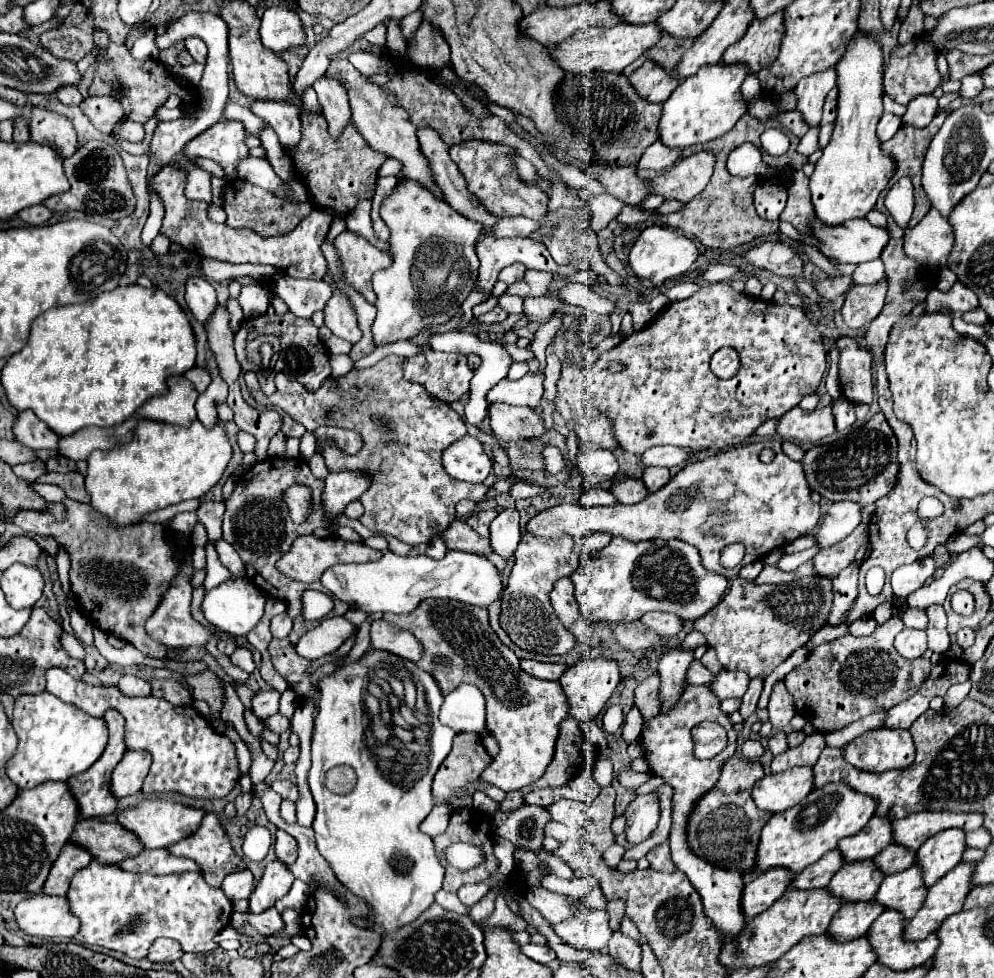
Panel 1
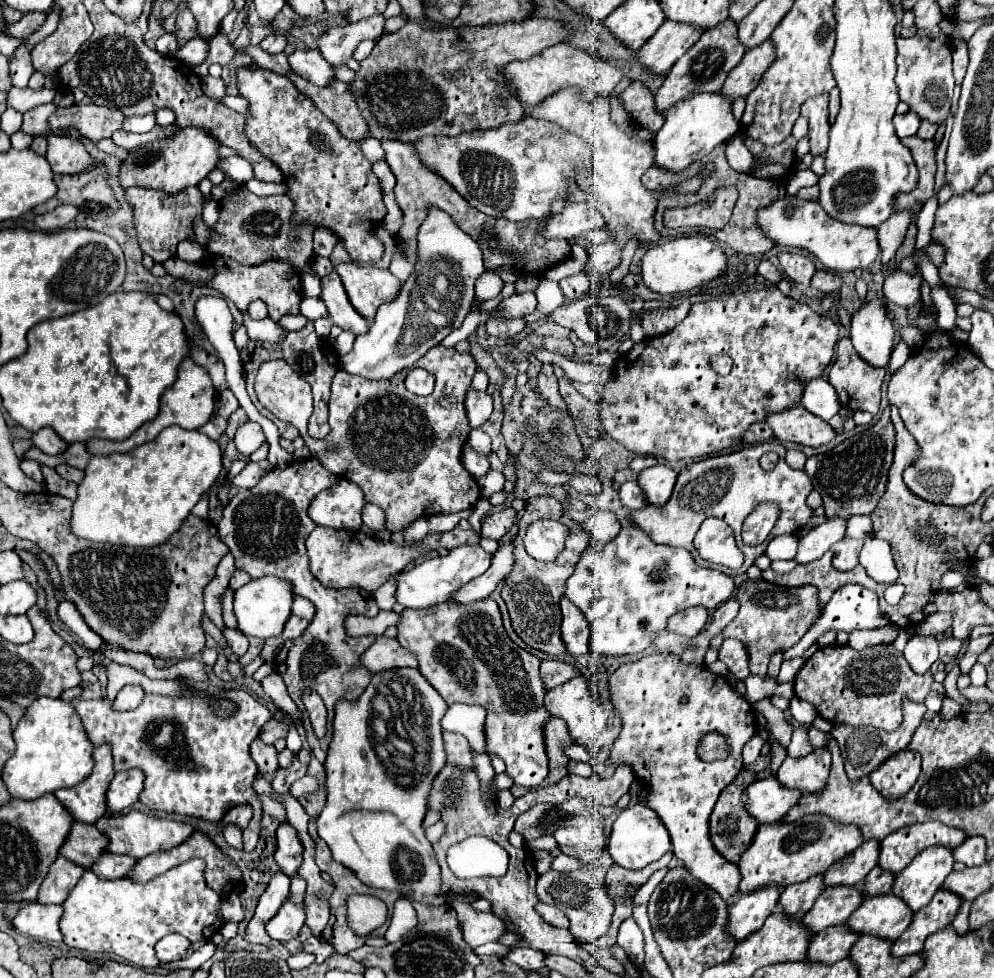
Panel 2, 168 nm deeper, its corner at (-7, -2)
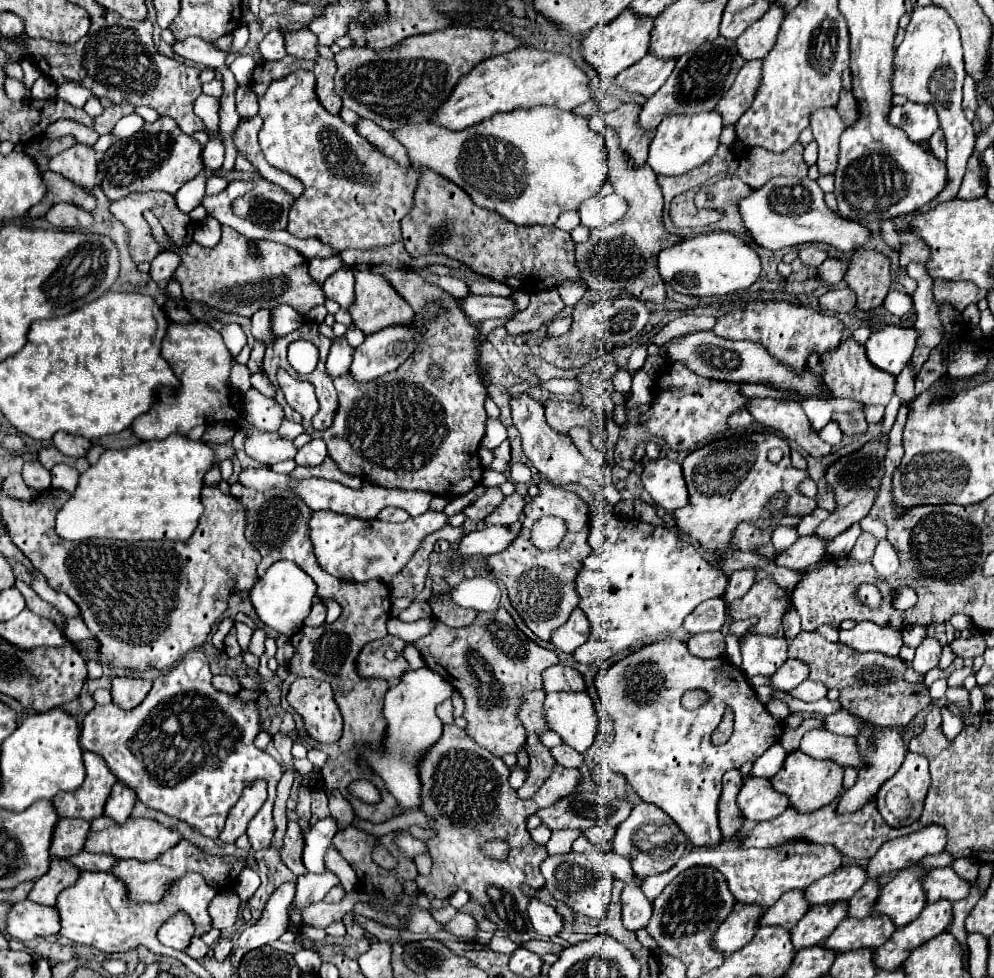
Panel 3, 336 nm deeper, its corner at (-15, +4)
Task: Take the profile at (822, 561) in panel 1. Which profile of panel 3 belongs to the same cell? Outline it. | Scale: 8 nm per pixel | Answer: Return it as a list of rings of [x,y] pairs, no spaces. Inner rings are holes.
[[[862,533],[854,545],[854,549],[850,551],[850,557],[854,557],[856,561],[870,561],[874,555],[874,549],[878,545],[878,539],[872,533]]]

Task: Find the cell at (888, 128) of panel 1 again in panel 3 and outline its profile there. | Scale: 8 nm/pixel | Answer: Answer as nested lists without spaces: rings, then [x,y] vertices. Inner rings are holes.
[[[906,101],[904,105],[894,105],[888,115],[888,123],[902,129],[906,137],[914,143],[928,141],[932,133],[940,127],[936,109],[932,109],[932,105],[920,105],[914,101]]]

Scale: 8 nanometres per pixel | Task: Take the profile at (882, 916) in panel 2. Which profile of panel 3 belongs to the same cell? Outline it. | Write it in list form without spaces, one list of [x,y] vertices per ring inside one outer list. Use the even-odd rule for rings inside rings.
[[[868,915],[862,921],[846,917],[828,939],[822,941],[824,949],[846,953],[854,949],[876,949],[896,931],[894,923],[884,915]]]

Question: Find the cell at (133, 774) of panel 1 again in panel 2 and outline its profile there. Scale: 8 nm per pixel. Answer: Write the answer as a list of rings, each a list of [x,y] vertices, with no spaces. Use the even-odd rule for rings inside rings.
[[[140,769],[116,773],[106,793],[110,813],[122,813],[130,809],[138,801],[142,785],[144,785],[144,773]]]

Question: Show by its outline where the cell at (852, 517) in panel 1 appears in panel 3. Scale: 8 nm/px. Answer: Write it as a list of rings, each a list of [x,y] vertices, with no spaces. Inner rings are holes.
[[[810,535],[810,537],[800,537],[788,551],[776,557],[774,563],[786,569],[804,571],[806,567],[816,565],[824,555],[826,555],[826,541],[816,535]]]

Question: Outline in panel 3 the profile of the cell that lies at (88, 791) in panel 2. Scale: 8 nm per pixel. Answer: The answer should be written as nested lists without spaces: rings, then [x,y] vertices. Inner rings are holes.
[[[84,751],[82,755],[84,767],[86,767],[86,779],[84,783],[70,793],[58,793],[52,799],[52,805],[56,807],[58,817],[80,817],[80,819],[96,819],[104,813],[104,803],[110,795],[112,785],[116,783],[116,777],[110,773],[108,765],[90,751]]]

